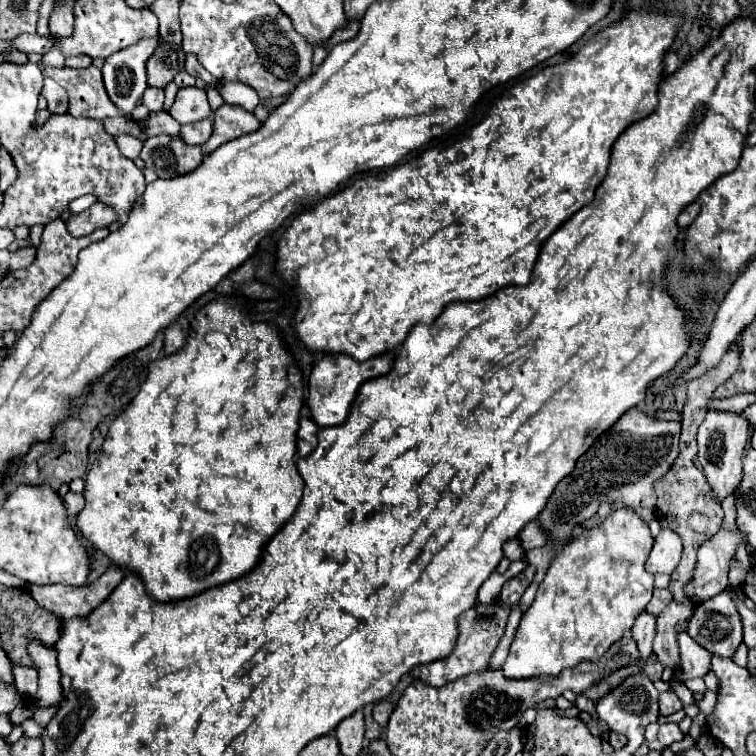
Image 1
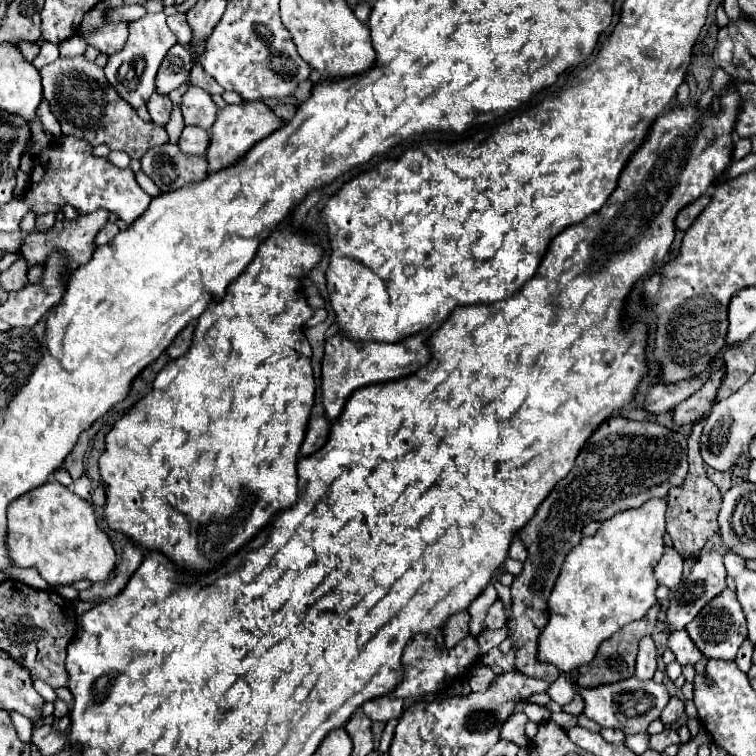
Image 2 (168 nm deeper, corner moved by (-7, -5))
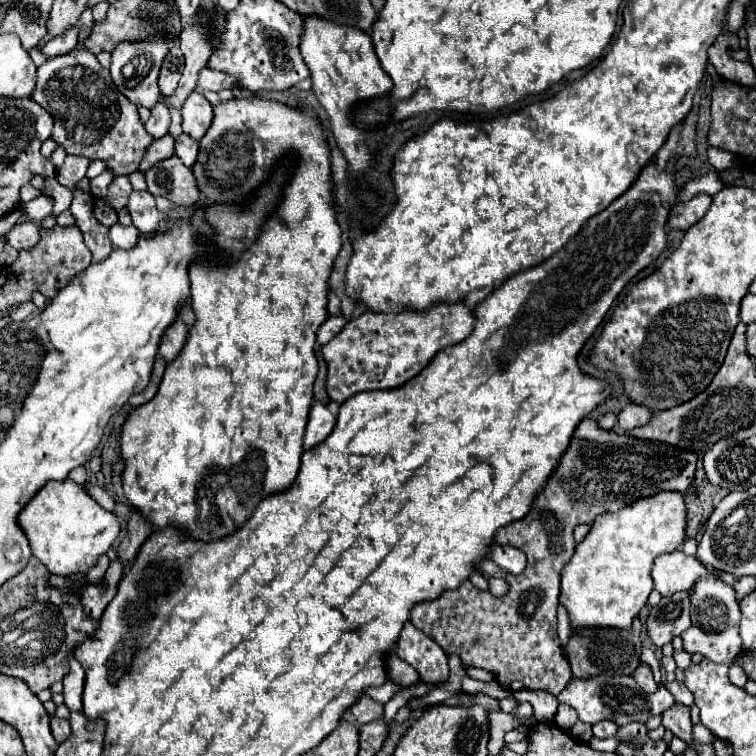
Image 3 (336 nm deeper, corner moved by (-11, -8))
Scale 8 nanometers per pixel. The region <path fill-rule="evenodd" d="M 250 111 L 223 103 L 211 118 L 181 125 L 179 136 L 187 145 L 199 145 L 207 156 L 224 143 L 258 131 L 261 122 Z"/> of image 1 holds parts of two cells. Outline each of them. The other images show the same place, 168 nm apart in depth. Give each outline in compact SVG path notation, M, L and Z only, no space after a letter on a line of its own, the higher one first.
M223 103L221 107L213 110L211 118L213 118L212 135L204 146L201 146L205 156L228 141L258 131L261 125L252 112L228 103Z
M213 118L181 125L179 136L187 145L204 146L213 130Z

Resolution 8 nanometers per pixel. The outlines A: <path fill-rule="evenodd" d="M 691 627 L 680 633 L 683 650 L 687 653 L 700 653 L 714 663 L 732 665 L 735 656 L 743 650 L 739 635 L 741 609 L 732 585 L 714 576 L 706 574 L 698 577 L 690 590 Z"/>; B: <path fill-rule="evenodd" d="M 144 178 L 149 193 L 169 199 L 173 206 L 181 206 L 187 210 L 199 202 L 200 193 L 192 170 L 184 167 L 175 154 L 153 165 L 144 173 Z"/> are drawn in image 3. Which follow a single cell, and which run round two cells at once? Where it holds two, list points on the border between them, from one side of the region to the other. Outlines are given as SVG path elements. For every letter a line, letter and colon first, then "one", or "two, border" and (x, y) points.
A: one
B: one

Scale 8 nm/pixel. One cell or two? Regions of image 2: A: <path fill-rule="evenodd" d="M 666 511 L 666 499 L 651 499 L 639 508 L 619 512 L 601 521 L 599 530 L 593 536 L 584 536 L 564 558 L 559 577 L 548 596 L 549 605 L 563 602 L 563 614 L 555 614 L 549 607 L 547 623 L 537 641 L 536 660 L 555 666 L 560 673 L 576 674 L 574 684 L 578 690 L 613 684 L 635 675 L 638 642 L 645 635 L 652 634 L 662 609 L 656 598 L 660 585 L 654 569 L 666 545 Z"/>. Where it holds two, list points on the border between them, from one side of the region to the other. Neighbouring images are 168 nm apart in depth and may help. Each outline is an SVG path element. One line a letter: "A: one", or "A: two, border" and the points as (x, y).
A: two, border (657, 603), (639, 619), (630, 621), (605, 639), (594, 657), (580, 666), (576, 674)

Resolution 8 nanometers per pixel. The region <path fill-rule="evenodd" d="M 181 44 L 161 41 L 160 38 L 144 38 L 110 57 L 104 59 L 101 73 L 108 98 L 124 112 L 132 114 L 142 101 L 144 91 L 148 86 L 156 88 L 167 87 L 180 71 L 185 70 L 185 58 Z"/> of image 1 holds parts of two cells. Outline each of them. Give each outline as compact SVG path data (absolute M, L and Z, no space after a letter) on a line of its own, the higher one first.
M144 38L139 43L134 43L124 49L120 49L117 53L112 53L110 57L104 59L101 73L105 90L108 98L124 112L124 114L132 114L137 105L142 101L142 96L147 85L147 61L158 46L160 46L160 38Z
M161 41L147 61L147 85L167 87L180 71L185 70L185 58L181 44Z

